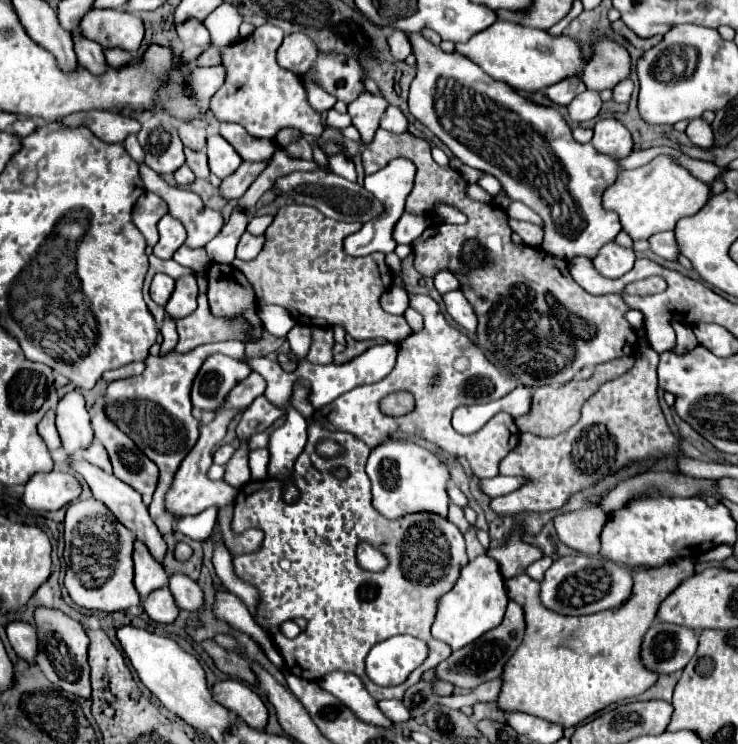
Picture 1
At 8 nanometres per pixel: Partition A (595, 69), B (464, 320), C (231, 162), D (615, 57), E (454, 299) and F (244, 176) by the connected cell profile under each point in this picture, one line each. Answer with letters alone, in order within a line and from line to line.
A D
B E
C
F

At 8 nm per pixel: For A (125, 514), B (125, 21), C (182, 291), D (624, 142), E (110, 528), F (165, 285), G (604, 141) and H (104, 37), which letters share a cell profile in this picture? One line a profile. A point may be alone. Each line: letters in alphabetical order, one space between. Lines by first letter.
A
B H
C
D G
E
F

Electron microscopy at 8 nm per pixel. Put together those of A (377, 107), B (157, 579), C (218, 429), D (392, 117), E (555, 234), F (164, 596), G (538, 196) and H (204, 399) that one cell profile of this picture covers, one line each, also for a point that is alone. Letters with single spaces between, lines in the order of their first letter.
A
B
C
D
E G
F
H

